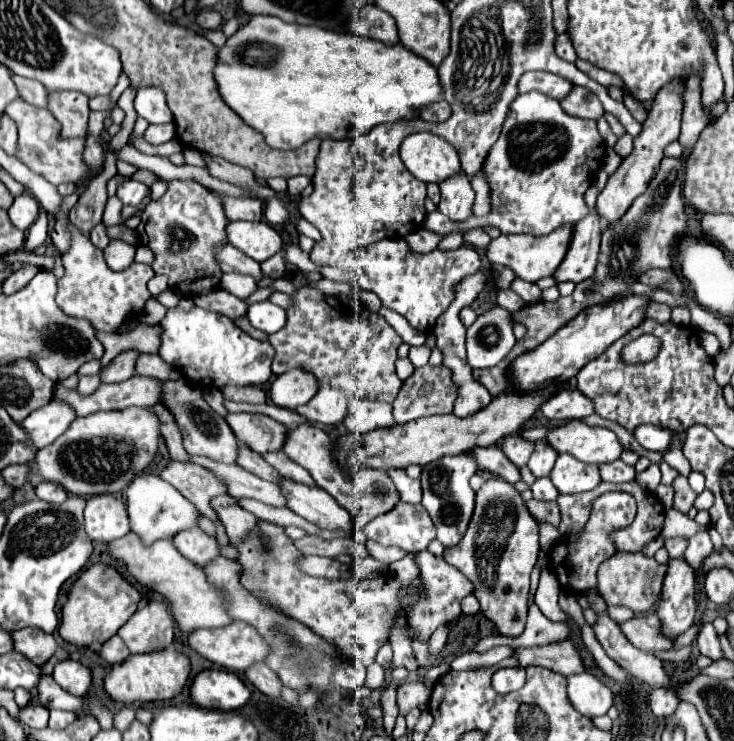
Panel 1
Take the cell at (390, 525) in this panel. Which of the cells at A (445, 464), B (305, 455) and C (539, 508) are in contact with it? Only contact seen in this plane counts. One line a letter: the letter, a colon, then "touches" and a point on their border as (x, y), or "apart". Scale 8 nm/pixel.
A: touches (430, 518)
B: touches (381, 514)
C: apart

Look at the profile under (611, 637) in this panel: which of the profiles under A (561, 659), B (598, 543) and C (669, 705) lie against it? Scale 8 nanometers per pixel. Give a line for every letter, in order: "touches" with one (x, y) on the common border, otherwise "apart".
A: apart
B: touches (592, 590)
C: touches (663, 686)

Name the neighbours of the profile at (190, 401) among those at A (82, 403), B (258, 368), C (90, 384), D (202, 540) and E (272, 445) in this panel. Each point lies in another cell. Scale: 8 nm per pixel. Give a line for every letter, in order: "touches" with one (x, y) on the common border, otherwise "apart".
A: touches (162, 391)
B: touches (191, 382)
C: apart
D: apart
E: touches (231, 430)

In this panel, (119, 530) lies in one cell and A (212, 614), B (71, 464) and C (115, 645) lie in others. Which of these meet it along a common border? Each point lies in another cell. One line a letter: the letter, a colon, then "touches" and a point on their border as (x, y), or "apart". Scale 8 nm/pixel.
A: touches (117, 538)
B: touches (104, 494)
C: apart

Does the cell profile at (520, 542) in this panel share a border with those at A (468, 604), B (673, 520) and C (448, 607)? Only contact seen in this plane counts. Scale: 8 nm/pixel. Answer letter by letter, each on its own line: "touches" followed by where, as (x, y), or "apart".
A: touches (478, 602)
B: apart
C: touches (460, 571)

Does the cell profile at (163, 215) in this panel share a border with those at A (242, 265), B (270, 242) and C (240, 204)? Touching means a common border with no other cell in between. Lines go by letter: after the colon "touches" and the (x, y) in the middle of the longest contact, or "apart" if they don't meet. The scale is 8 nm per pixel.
A: touches (216, 256)
B: touches (226, 232)
C: touches (222, 207)

